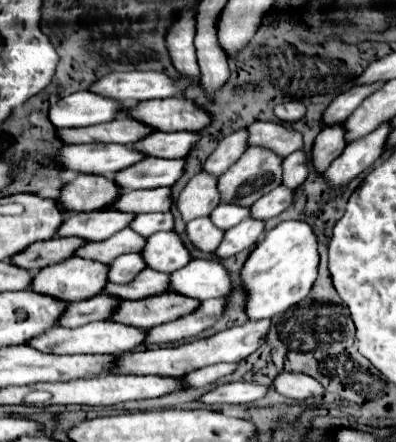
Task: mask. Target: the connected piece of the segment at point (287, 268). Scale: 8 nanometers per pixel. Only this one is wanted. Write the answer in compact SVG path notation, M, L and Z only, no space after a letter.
M284 221L270 229L248 255L240 269L240 281L246 295L246 319L262 321L300 303L312 289L318 273L318 241L312 227L304 221Z

